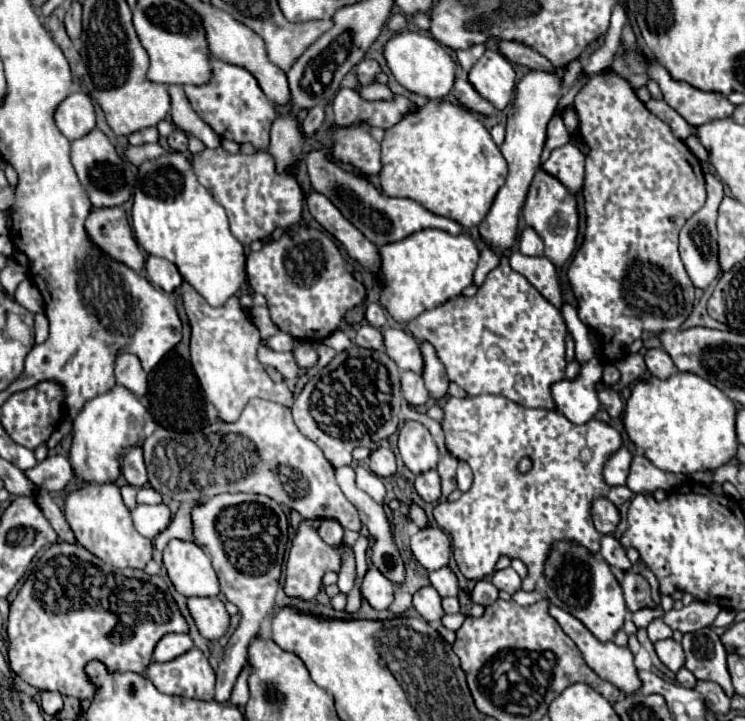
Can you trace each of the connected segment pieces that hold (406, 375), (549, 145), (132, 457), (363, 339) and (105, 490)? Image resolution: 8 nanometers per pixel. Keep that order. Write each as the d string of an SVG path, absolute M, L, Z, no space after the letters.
M411 370L401 372L401 390L403 390L403 398L411 406L423 406L429 398L429 392L425 388L423 378Z
M553 116L553 120L549 122L549 128L547 128L547 142L545 142L545 150L541 154L541 160L545 162L551 154L551 150L567 144L567 140L569 140L569 134L567 134L567 128L563 124L563 118Z
M133 444L123 452L121 474L131 486L143 486L147 482L147 470L143 462L143 448L141 444Z
M365 324L357 330L357 336L355 336L355 344L359 344L361 348L369 348L369 350L377 350L383 346L383 336L377 328Z
M83 486L73 490L65 498L65 518L73 528L81 546L85 546L91 554L101 558L105 564L115 568L137 568L143 570L145 564L151 560L151 540L141 536L133 522L131 512L123 504L121 490L115 486Z

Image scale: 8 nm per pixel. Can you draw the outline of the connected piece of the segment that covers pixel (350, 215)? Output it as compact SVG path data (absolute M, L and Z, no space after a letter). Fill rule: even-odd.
M325 150L307 152L303 162L305 162L307 174L309 174L309 188L313 192L319 192L319 194L327 196L339 208L339 212L343 212L343 216L359 232L363 232L363 236L367 240L371 240L375 246L385 246L385 244L399 242L399 240L403 240L403 238L407 238L407 236L411 236L419 230L425 230L425 228L439 228L439 230L445 230L453 236L467 232L459 222L455 222L451 218L445 218L445 216L437 216L437 214L429 212L427 208L423 208L421 204L417 204L411 198L385 196L383 192L379 192L369 182L369 178L343 170L335 160L331 160L331 156Z

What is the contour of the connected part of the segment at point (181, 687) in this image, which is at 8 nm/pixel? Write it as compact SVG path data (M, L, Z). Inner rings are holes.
M191 648L165 664L151 662L145 676L163 694L213 700L215 670L199 648Z

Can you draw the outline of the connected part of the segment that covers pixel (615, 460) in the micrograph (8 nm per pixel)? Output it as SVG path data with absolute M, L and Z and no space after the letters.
M619 448L617 452L613 452L605 466L603 466L603 478L607 482L607 486L623 486L629 474L629 464L631 464L631 452L627 448Z

